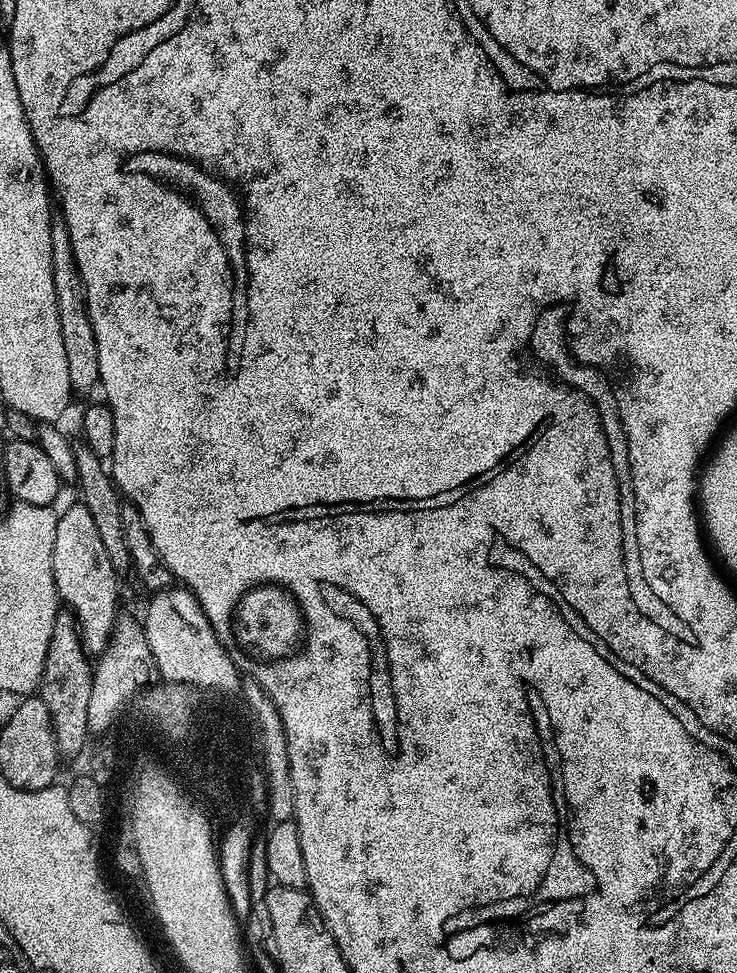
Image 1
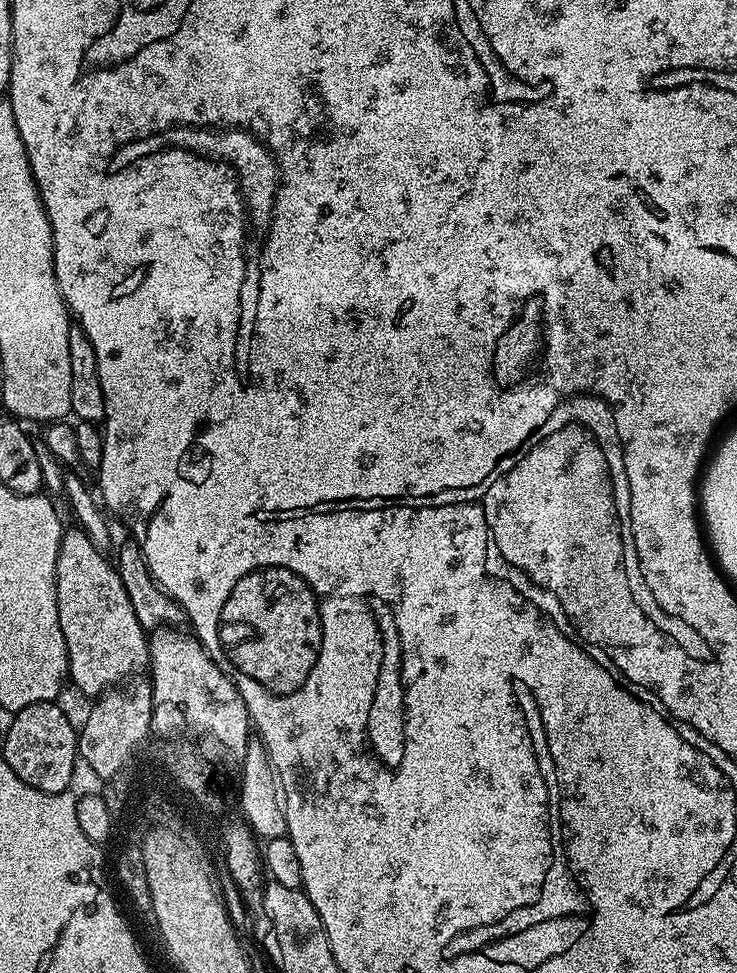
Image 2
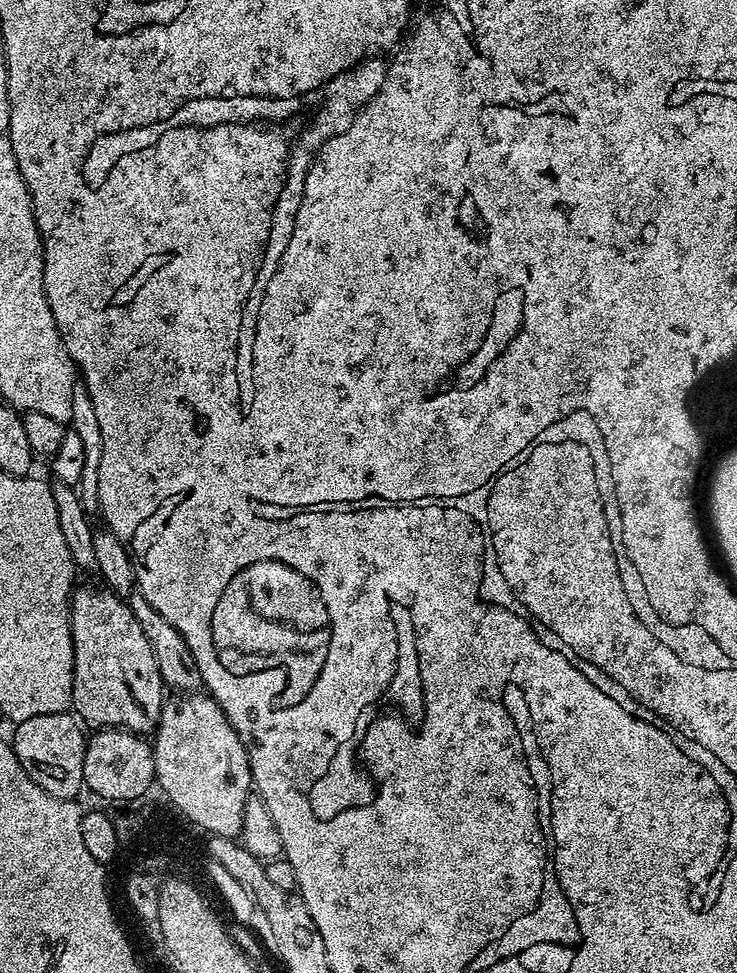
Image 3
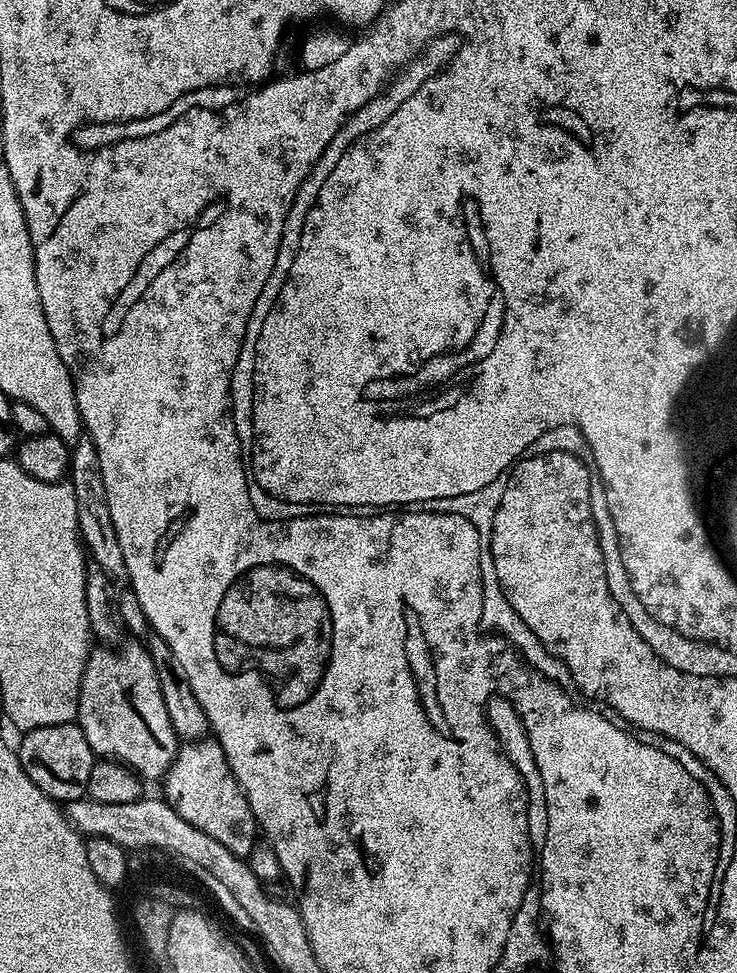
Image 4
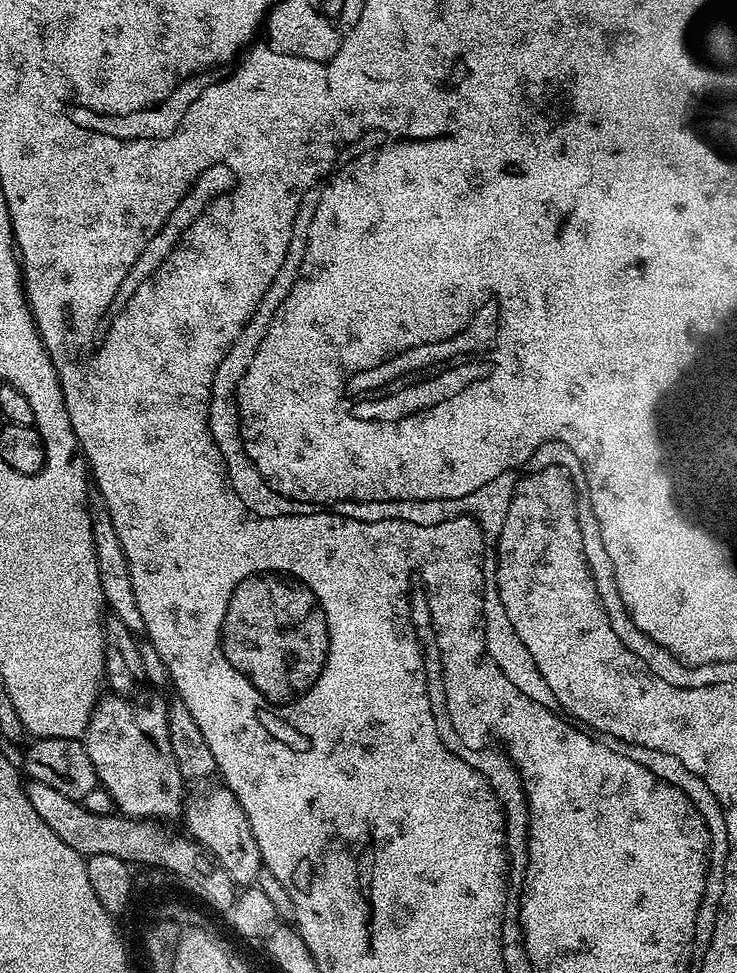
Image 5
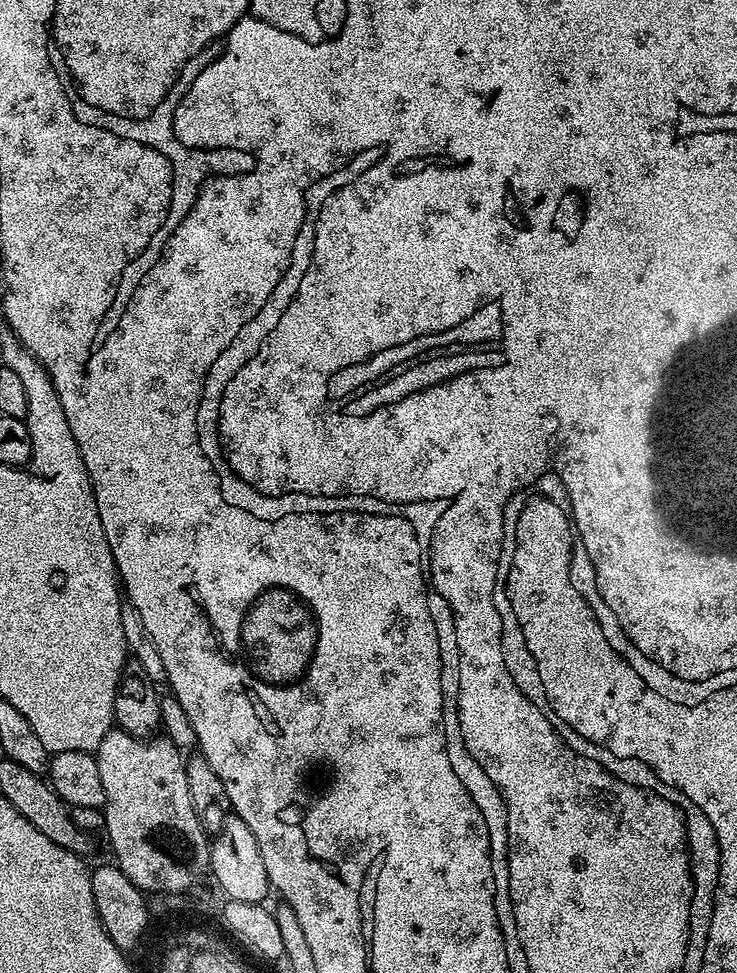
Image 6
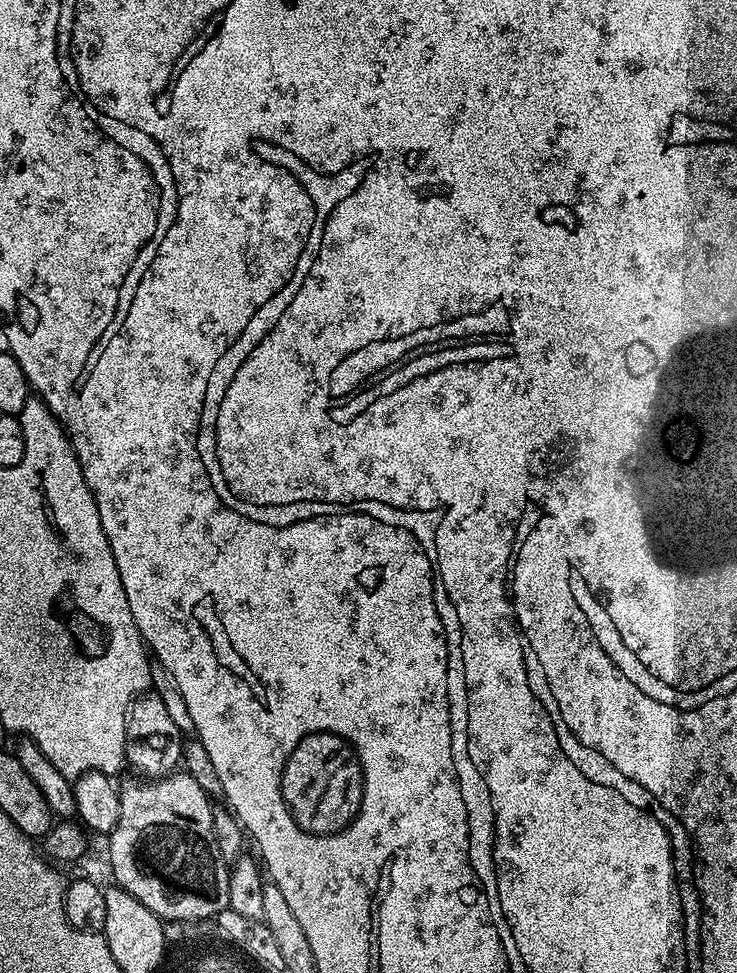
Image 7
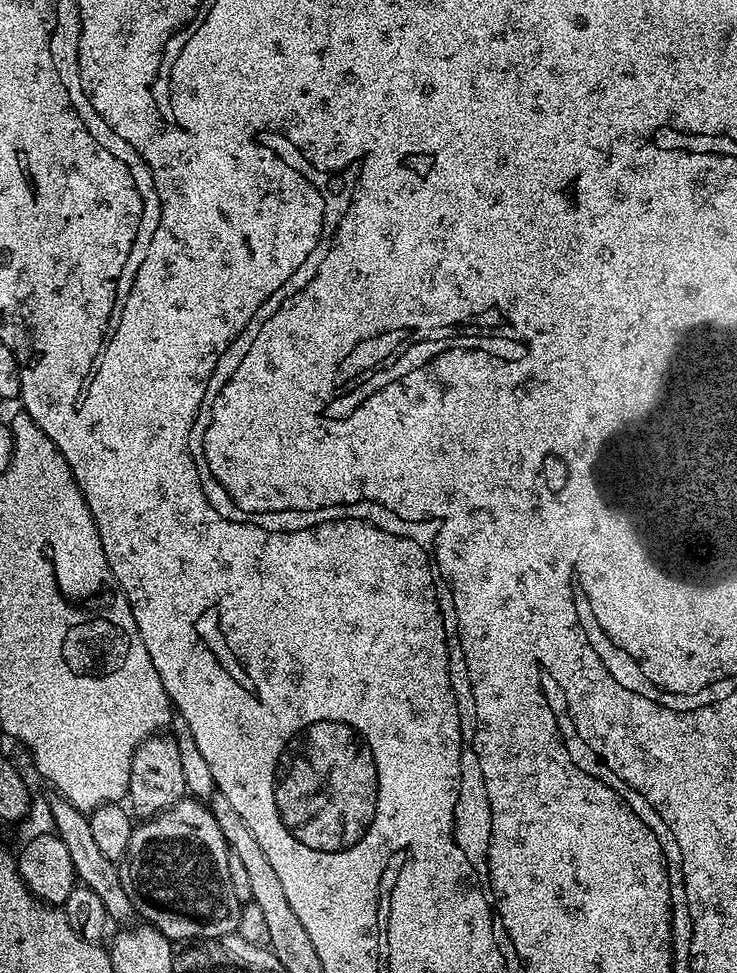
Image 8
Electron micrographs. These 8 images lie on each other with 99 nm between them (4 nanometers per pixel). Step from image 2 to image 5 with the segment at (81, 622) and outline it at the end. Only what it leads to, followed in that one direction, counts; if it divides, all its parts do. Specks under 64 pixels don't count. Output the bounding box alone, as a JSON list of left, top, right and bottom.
[82,694,186,822]

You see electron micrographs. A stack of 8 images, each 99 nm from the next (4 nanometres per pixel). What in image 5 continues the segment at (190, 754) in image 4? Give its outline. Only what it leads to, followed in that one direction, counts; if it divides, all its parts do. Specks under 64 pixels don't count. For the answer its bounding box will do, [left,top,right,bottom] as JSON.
[182,786,262,886]

